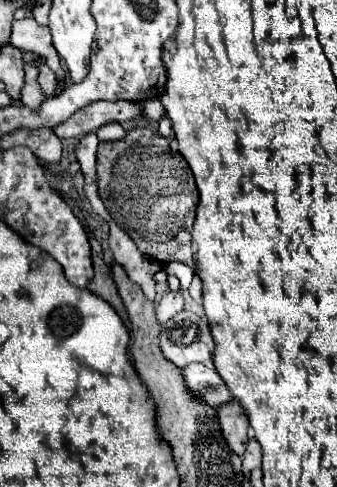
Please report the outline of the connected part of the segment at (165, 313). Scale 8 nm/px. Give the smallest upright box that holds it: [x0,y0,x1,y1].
[157,292,183,324]

